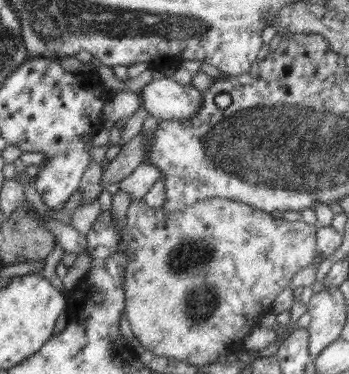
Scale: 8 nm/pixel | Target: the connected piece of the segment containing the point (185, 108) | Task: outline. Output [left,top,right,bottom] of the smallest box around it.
[139,75,202,121]

